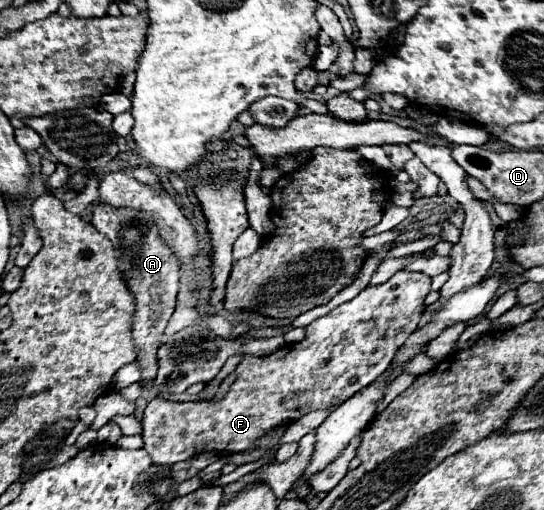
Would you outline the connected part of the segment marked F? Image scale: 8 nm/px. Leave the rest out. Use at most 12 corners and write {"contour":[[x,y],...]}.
{"contour":[[399,270],[247,356],[221,402],[155,398],[155,464],[245,452],[381,376],[429,276]]}

